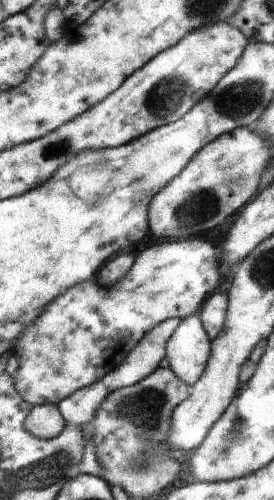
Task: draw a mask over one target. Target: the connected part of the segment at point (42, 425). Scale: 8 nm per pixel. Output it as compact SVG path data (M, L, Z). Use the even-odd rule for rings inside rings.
M54 404L36 405L26 422L26 428L30 430L30 433L46 439L60 436L68 425L69 422L62 414L61 408Z

